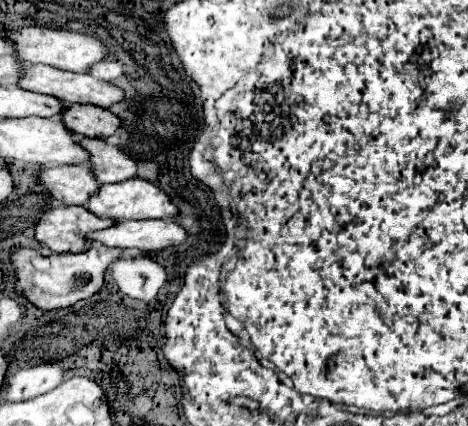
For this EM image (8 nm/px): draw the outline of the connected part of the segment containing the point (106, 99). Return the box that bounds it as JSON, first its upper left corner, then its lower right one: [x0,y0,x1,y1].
[20,66,126,108]

